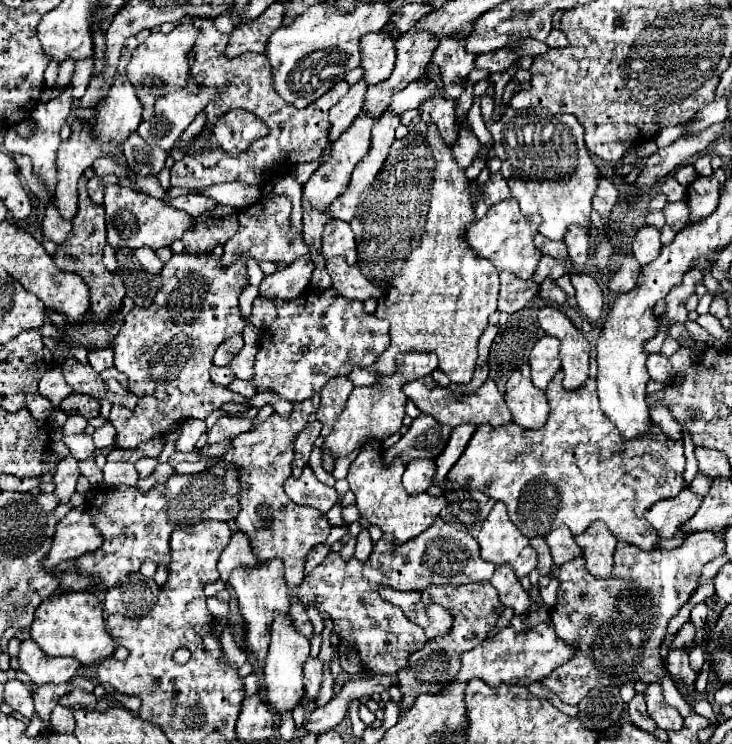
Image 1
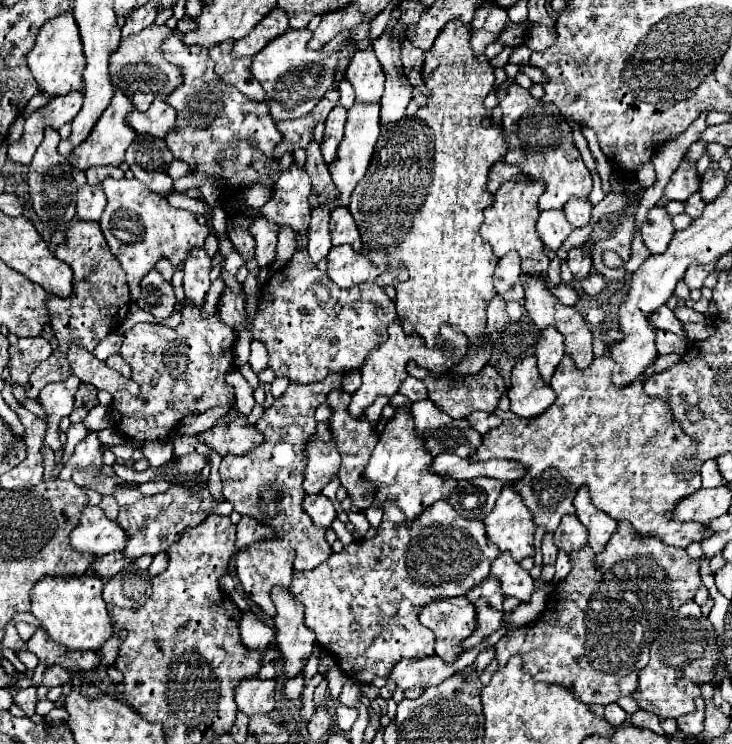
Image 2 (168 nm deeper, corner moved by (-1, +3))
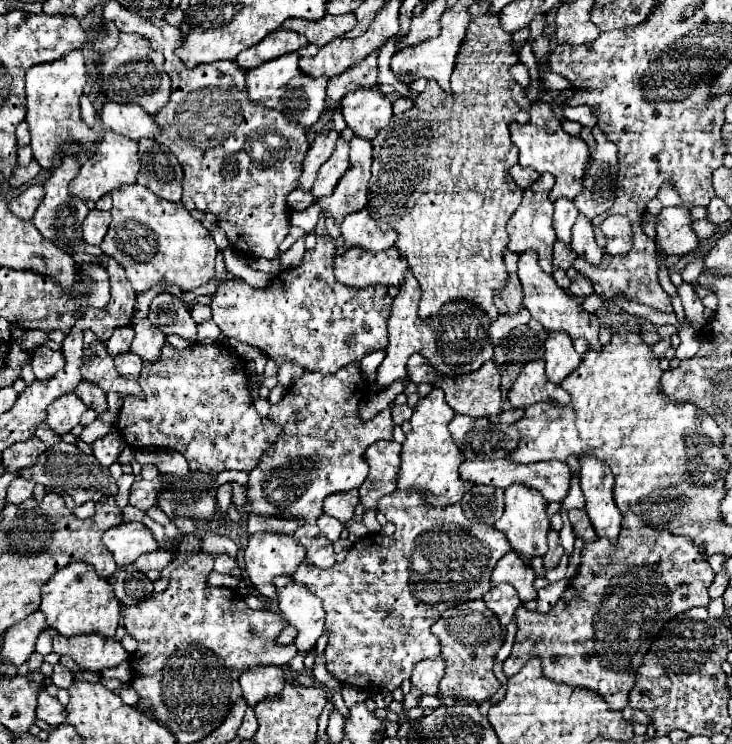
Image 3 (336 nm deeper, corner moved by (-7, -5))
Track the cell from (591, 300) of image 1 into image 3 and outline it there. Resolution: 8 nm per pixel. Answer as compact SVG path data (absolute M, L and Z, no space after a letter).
M578 216L574 228L572 228L572 242L570 242L572 250L586 258L590 264L598 264L602 260L602 254L604 250L596 244L594 240L594 226L592 222L586 218L586 216Z

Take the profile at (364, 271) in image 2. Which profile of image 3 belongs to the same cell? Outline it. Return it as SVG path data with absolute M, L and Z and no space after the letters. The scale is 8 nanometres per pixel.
M354 246L346 254L336 256L334 262L336 278L342 284L354 288L364 288L378 282L384 286L400 286L404 282L406 270L406 258L398 252L396 246L378 254Z

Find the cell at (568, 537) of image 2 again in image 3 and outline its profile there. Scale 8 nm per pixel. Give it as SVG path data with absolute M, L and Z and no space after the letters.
M580 508L580 510L570 510L570 512L568 512L568 518L570 518L570 522L572 522L572 528L574 528L574 534L576 534L576 536L584 538L586 542L592 542L592 540L596 538L594 526L590 524L590 518L588 518L588 514L586 514L584 508Z

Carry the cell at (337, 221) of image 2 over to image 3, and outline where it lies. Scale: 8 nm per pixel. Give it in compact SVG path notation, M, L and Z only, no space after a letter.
M368 208L346 216L340 230L342 230L344 242L348 248L362 246L372 252L390 248L394 244L394 236L396 236L394 228L380 228Z

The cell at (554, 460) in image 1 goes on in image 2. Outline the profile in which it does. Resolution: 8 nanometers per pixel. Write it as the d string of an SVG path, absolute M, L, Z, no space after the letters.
M604 352L602 358L594 358L586 370L576 370L570 356L566 354L556 366L550 382L556 392L556 402L552 404L552 408L536 418L520 418L512 412L498 410L496 414L504 422L482 436L482 444L468 456L468 460L484 462L492 458L506 458L524 464L524 478L512 482L510 486L532 512L536 528L544 528L546 532L554 532L564 514L576 514L572 500L580 488L586 488L596 508L604 510L614 520L630 522L640 536L658 536L664 544L680 548L686 548L692 542L700 542L702 538L712 534L708 526L670 524L668 520L672 504L700 488L702 460L698 460L696 448L692 448L692 438L684 436L680 424L672 418L670 408L668 404L664 404L664 400L644 396L644 380L636 380L636 384L620 388L620 392L616 392L616 388L612 388L614 368L616 364L612 364L608 352Z

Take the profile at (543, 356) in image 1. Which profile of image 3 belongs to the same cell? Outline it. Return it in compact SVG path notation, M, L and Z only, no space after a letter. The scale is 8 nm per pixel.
M550 332L544 342L544 348L546 348L544 354L546 376L554 384L560 384L582 362L582 356L574 350L572 340L566 332Z

